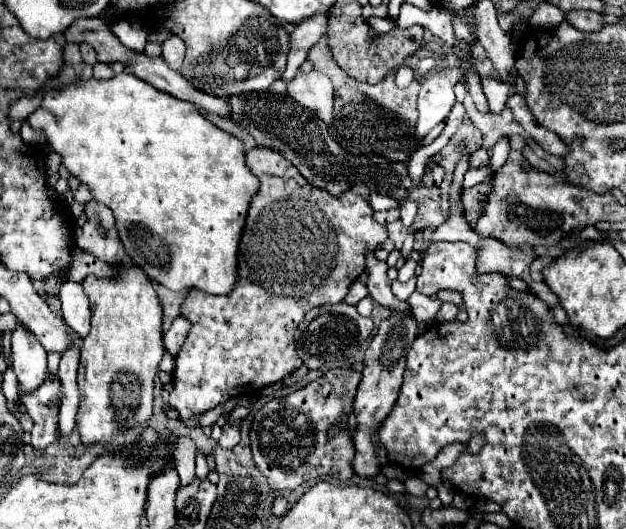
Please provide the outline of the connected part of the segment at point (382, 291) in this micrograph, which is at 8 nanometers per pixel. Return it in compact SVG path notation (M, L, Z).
M367 248L365 270L367 270L367 274L369 274L369 278L367 278L369 294L371 294L379 304L385 304L385 306L389 306L391 310L401 310L401 312L403 312L403 308L409 308L407 302L401 302L401 300L397 300L397 298L393 296L393 292L391 292L391 280L387 278L389 266L387 266L385 262L381 262L371 248Z

